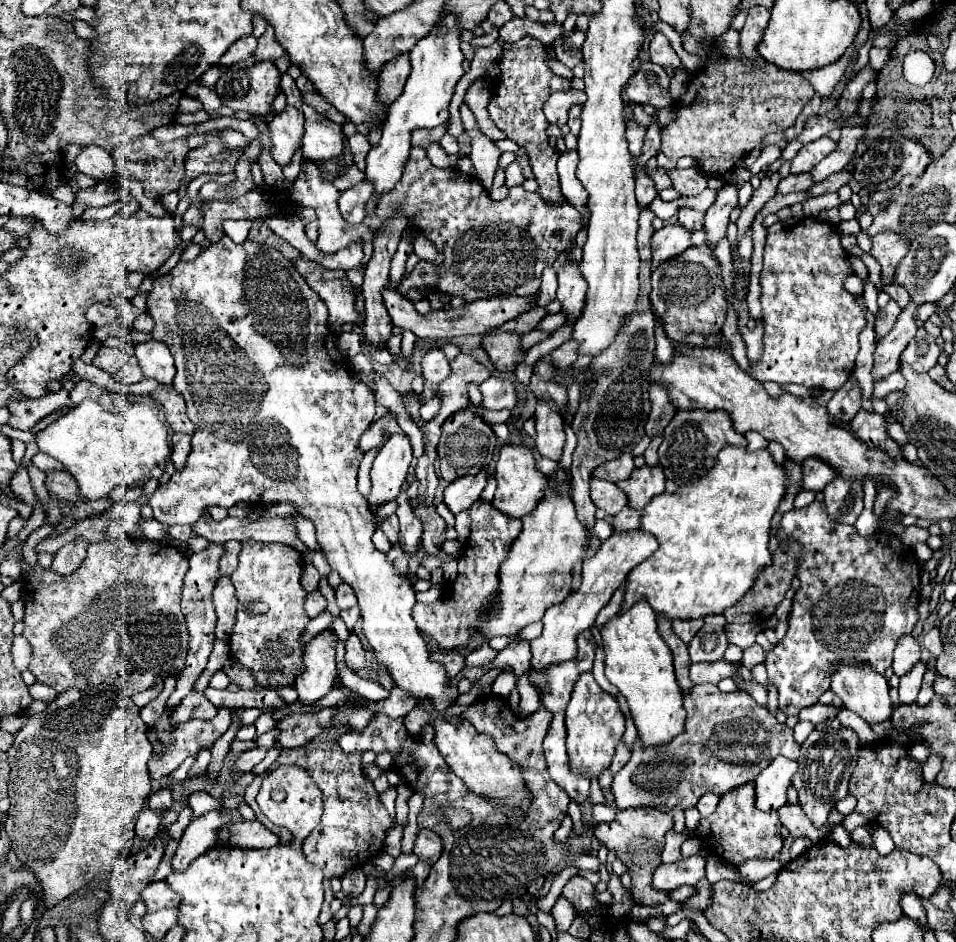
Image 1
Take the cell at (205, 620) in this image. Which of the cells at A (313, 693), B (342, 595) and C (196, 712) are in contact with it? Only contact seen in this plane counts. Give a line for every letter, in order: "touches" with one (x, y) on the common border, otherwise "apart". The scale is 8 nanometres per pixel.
A: apart
B: apart
C: touches (176, 707)

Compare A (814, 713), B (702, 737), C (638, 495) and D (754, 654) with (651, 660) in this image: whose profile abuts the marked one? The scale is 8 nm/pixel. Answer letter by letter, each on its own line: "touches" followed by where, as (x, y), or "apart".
A: apart
B: touches (662, 744)
C: apart
D: apart

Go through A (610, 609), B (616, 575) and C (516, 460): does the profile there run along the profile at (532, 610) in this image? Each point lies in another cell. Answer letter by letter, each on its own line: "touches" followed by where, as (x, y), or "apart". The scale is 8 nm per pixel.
A: apart
B: touches (554, 604)
C: touches (539, 500)

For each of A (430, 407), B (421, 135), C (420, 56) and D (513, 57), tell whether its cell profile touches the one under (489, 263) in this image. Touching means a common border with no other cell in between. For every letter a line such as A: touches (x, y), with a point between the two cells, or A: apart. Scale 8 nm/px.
A: apart
B: touches (419, 146)
C: touches (396, 181)
D: touches (547, 202)

